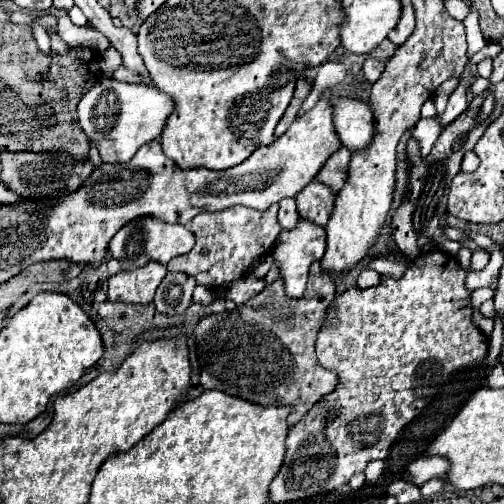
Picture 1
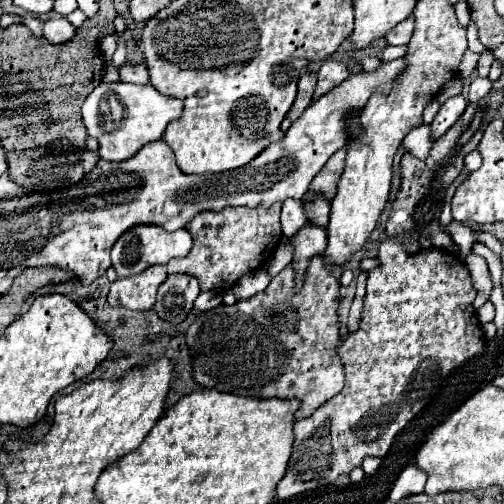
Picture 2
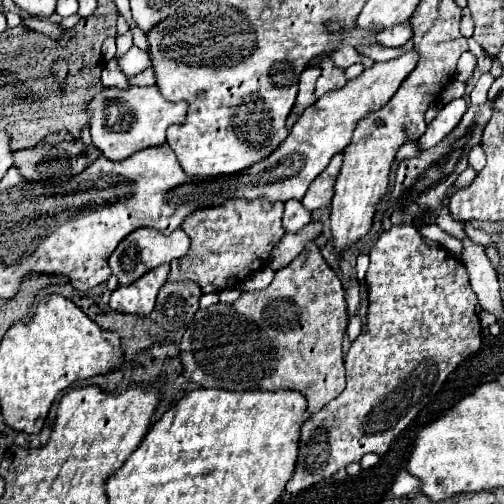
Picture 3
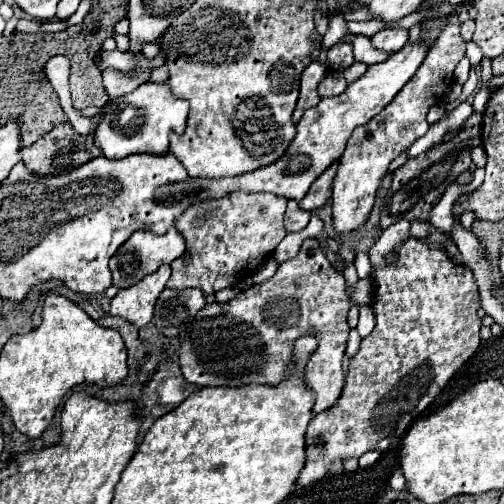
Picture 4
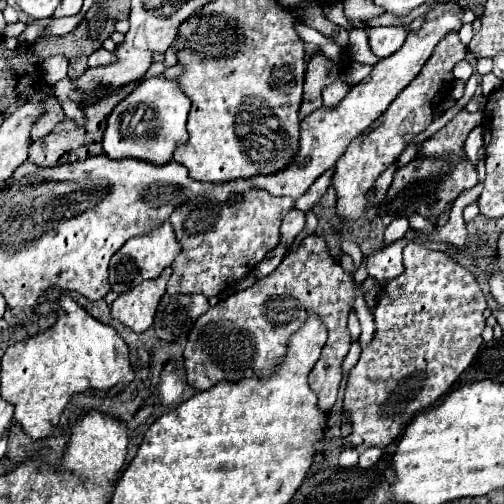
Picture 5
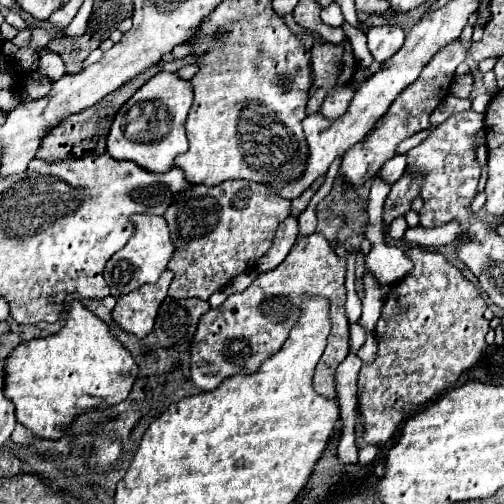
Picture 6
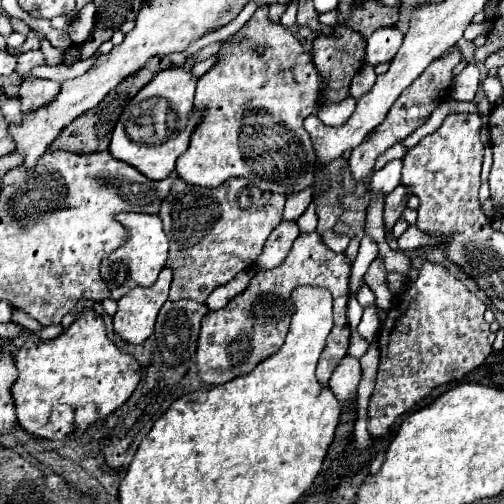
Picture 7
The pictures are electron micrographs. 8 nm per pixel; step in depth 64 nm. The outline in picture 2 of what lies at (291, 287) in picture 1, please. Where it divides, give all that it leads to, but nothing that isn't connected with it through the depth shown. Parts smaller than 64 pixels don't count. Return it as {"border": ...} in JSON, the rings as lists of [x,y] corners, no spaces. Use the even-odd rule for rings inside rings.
{"border":[[[304,226],[296,236],[290,238],[294,246],[294,260],[292,266],[296,268],[296,288],[302,286],[302,274],[306,272],[304,268],[308,266],[310,258],[316,254],[322,254],[326,250],[326,232],[324,228],[318,226]]]}

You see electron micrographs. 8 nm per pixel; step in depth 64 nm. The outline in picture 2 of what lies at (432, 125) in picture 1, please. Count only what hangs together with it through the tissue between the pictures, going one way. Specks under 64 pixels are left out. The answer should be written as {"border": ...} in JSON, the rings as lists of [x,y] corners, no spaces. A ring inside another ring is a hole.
{"border":[[[428,124],[414,128],[402,142],[402,150],[410,152],[412,156],[424,160],[432,148],[432,140],[428,140]]]}

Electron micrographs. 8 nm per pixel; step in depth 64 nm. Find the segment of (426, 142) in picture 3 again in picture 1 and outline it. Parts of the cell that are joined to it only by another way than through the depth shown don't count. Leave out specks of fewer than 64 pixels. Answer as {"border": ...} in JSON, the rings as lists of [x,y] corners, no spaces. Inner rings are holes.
{"border":[[[466,74],[460,78],[460,84],[458,84],[456,92],[450,96],[446,110],[438,116],[438,120],[440,120],[442,126],[448,126],[450,122],[454,122],[454,120],[456,120],[456,118],[466,110],[466,106],[468,106],[468,100],[466,100],[466,90],[468,90],[466,78],[468,78]]]}

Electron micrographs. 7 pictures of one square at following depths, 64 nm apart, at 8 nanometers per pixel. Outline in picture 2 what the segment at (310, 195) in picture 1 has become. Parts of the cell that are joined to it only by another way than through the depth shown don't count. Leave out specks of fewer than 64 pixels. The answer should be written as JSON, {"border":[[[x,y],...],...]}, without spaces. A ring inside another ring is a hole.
{"border":[[[316,196],[314,200],[304,200],[304,208],[306,208],[310,222],[314,222],[318,226],[328,224],[328,214],[330,214],[330,202],[328,200],[322,200],[322,196]]]}

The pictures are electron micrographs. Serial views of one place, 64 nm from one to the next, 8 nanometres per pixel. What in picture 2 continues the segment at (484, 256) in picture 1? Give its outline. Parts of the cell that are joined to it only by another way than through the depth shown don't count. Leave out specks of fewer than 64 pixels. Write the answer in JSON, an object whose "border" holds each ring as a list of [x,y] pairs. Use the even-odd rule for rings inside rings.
{"border":[[[471,252],[466,256],[464,264],[466,264],[466,266],[468,266],[468,270],[470,270],[472,284],[474,284],[476,292],[482,292],[482,294],[490,296],[490,294],[492,294],[492,288],[494,288],[494,284],[492,284],[492,278],[490,278],[488,264],[486,264],[485,258]]]}

